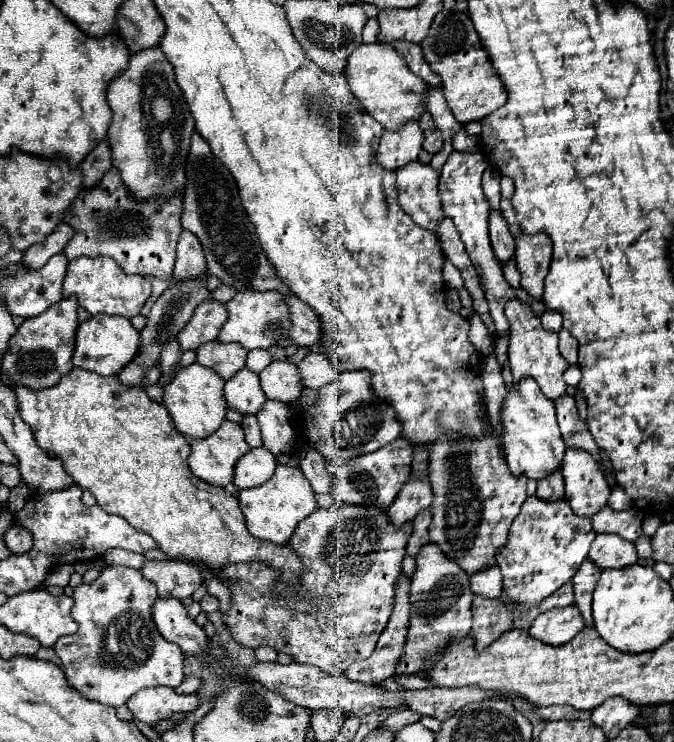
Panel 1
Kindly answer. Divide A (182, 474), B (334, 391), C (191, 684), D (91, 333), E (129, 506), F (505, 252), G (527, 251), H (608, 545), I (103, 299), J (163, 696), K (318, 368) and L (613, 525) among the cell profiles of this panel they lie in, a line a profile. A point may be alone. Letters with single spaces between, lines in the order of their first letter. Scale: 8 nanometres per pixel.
A E
B
C
D
F
G
H
I
J
K
L

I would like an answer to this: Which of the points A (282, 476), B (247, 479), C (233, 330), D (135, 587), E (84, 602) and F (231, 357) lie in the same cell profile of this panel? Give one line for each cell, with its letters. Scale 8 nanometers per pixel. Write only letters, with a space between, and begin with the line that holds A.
A
B
C
D E
F

